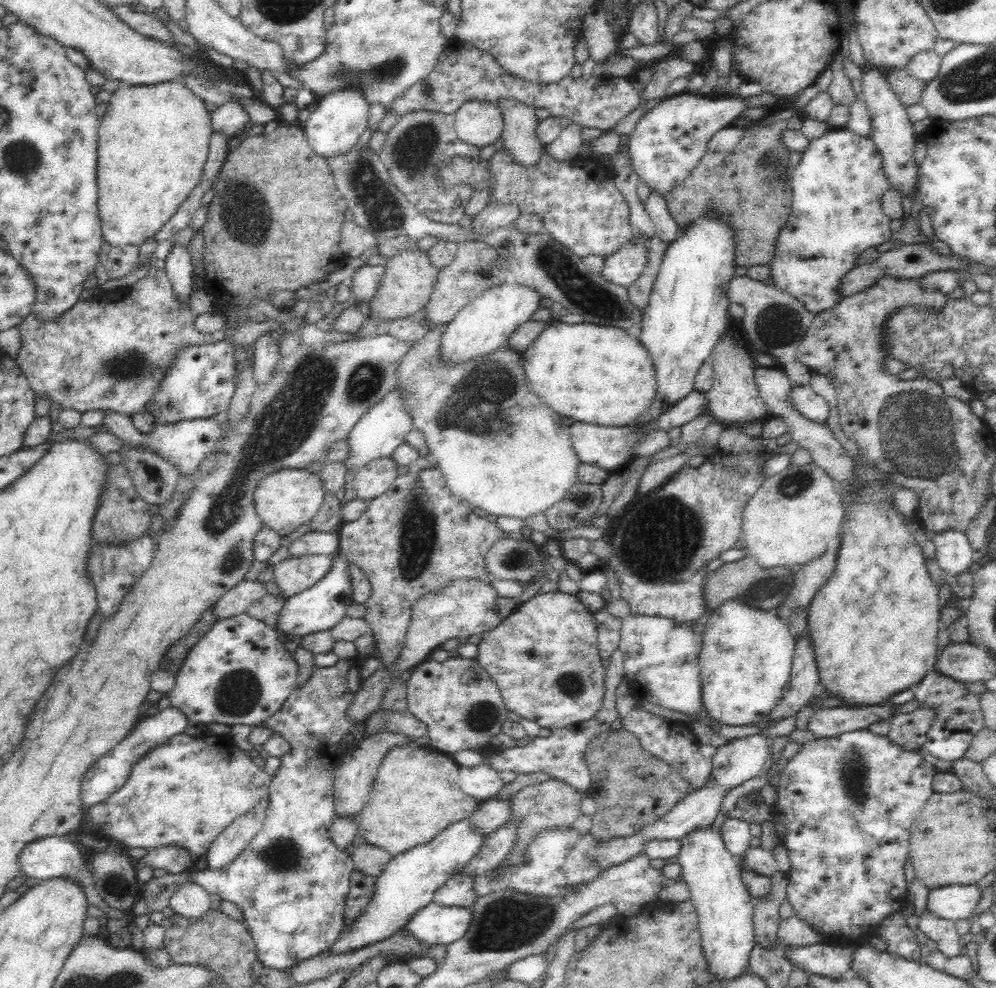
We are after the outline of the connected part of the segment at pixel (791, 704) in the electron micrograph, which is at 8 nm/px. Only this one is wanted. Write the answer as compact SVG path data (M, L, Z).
M802 632L795 638L794 654L791 666L791 684L785 693L781 704L773 711L773 714L763 721L782 720L794 716L816 694L820 688L818 663L816 663L816 649L812 643L810 633Z

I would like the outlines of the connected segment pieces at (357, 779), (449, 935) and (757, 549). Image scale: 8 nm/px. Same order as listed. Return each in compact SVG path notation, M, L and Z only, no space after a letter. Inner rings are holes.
M376 733L371 738L362 739L356 746L348 751L343 762L336 768L336 780L334 780L334 802L336 817L340 819L356 819L361 822L361 813L364 806L368 804L368 799L374 784L374 779L386 756L386 752L394 746L404 746L412 744L414 741L404 739L401 734Z
M432 902L416 910L403 929L420 942L449 945L466 934L471 918L470 908L444 907Z
M810 462L805 466L788 465L785 470L782 470L779 474L770 476L768 479L764 479L760 488L755 492L754 496L750 498L750 502L748 502L748 504L746 504L746 508L744 508L742 518L742 536L744 537L746 543L746 554L756 560L756 563L760 568L781 567L782 569L786 569L794 566L794 564L804 565L808 562L812 562L812 560L816 560L816 558L820 558L820 556L826 552L828 544L833 540L836 540L839 536L839 532L841 531L841 524L844 520L843 516L845 515L841 498L842 493L838 491L836 482L828 476L822 467L813 462Z

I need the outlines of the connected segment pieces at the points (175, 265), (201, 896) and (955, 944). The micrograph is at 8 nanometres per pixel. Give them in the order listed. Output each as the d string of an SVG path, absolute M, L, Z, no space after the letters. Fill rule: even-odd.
M174 241L174 246L167 252L165 259L165 272L168 279L172 282L174 293L188 303L188 297L191 293L191 284L193 283L192 274L194 267L188 247L178 244Z
M184 884L169 898L169 906L182 918L200 919L210 914L212 900L204 887L196 884Z
M925 909L919 916L919 932L936 942L942 956L954 957L961 954L960 935L955 921L940 918L930 909Z

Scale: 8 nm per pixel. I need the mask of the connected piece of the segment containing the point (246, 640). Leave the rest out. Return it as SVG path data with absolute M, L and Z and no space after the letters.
M245 612L230 618L220 618L192 647L176 673L175 688L168 692L171 706L180 710L191 724L223 724L256 728L281 712L286 699L297 688L298 663L292 652L278 640L277 629L248 616Z

